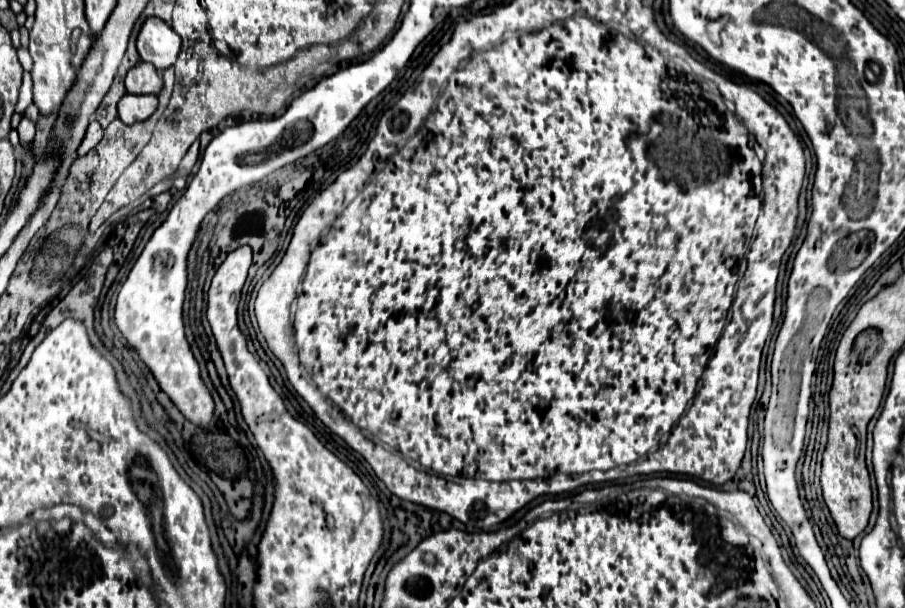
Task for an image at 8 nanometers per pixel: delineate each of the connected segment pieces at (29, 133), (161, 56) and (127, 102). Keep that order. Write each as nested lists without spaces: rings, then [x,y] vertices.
[[[23,116],[21,124],[17,126],[17,132],[19,132],[19,138],[21,138],[21,144],[25,146],[25,144],[27,144],[27,142],[31,142],[31,140],[33,140],[33,136],[35,136],[35,124],[33,124],[31,120],[27,120],[27,118]]]
[[[147,18],[137,36],[137,52],[145,62],[151,62],[159,72],[175,64],[181,48],[181,38],[161,20]]]
[[[125,94],[119,100],[119,118],[123,124],[147,120],[157,110],[157,96],[153,94]]]

